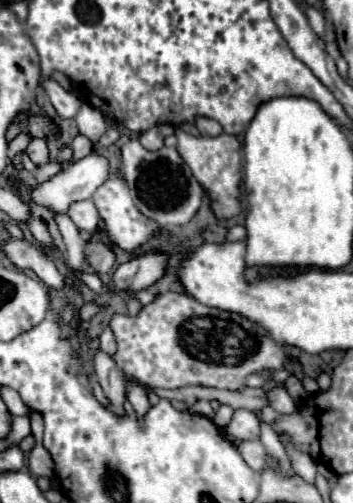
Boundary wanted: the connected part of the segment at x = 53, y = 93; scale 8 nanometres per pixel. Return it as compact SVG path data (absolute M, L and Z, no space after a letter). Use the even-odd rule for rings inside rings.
M41 78L39 88L45 90L45 94L49 96L51 104L55 106L61 118L75 118L75 114L83 104L83 100L75 92L65 92L65 88L61 88L61 84L55 82L53 78Z

